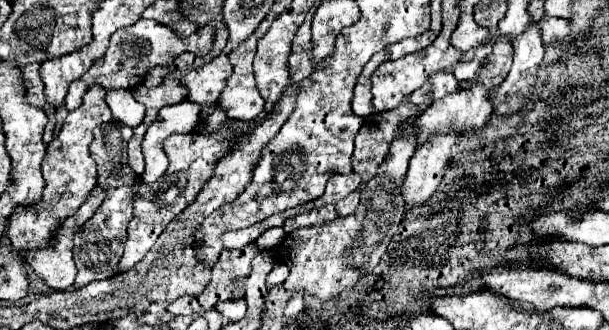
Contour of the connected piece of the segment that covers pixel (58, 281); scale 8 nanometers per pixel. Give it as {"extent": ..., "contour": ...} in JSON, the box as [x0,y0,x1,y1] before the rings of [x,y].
{"extent":[27,186,105,290],"contour":[[[97,186],[91,198],[87,198],[87,202],[79,208],[79,214],[63,222],[63,230],[59,230],[55,246],[47,246],[47,250],[39,250],[27,256],[27,264],[47,282],[49,288],[67,290],[73,286],[77,276],[77,266],[73,262],[73,234],[81,230],[81,226],[99,212],[105,198],[105,190]]]}

